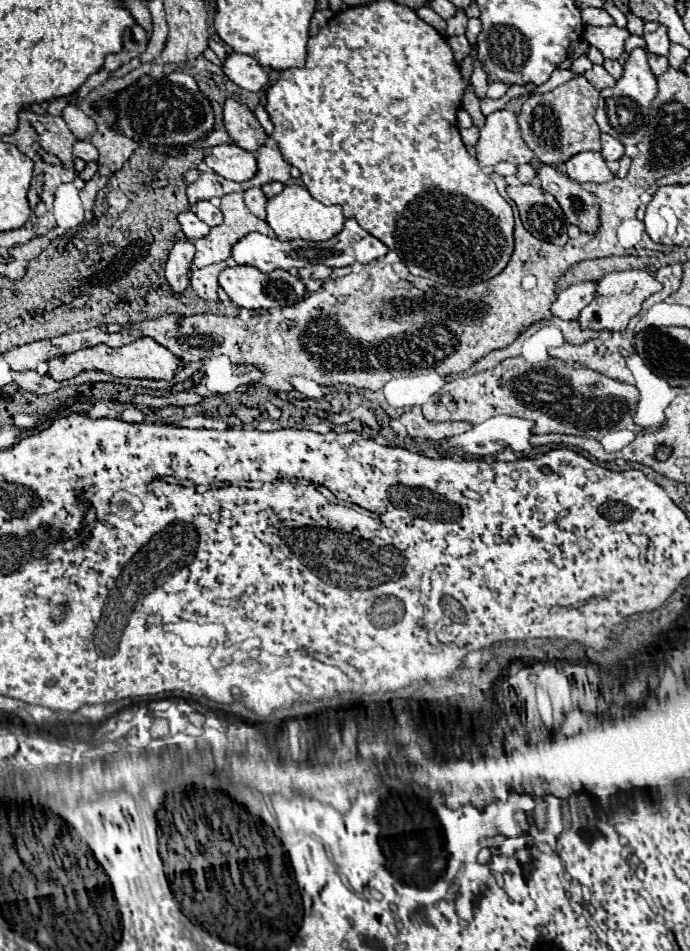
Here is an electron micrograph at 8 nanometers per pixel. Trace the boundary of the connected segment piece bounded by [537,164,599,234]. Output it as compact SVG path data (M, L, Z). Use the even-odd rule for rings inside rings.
M543 164L537 170L537 178L541 188L555 196L561 210L565 212L567 220L575 226L579 226L579 230L583 232L597 232L599 226L599 204L597 204L597 196L583 190L583 186L575 180L571 180L567 174L559 172L555 166Z

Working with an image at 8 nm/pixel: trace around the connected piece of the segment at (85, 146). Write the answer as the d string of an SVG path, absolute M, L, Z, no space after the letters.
M77 140L77 142L73 144L73 156L89 162L89 160L97 160L99 152L97 152L97 148L95 148L91 142L87 142L87 140Z

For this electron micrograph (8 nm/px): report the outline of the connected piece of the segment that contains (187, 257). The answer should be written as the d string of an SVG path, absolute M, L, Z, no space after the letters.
M179 240L167 258L165 276L175 292L183 292L189 286L189 270L195 256L195 244L191 240Z

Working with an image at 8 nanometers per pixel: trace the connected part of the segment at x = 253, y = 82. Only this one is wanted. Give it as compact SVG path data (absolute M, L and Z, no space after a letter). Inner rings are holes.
M237 52L227 54L223 62L223 72L231 82L249 92L259 92L265 84L269 84L267 72L259 66L255 58L247 54L237 54Z

